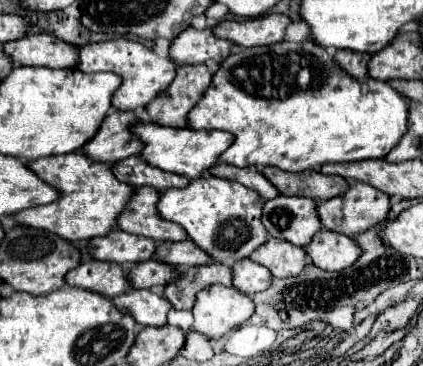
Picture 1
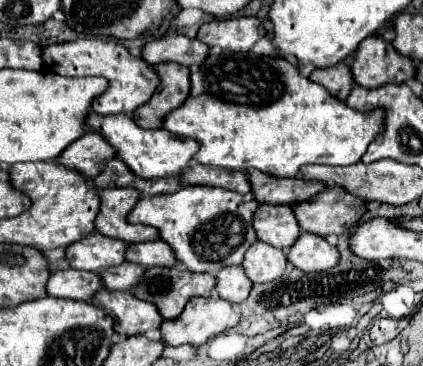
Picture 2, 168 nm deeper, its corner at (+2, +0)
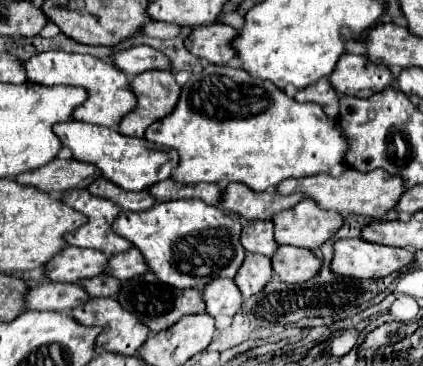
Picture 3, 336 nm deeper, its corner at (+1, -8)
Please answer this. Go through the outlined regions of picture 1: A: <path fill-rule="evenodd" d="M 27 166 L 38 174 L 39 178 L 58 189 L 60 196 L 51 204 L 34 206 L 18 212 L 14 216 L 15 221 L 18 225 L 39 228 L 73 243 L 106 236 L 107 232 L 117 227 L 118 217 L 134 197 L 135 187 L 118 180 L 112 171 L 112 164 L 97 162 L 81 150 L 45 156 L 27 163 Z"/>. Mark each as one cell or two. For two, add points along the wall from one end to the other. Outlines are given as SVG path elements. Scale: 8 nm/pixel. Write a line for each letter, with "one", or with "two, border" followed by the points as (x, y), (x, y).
A: one

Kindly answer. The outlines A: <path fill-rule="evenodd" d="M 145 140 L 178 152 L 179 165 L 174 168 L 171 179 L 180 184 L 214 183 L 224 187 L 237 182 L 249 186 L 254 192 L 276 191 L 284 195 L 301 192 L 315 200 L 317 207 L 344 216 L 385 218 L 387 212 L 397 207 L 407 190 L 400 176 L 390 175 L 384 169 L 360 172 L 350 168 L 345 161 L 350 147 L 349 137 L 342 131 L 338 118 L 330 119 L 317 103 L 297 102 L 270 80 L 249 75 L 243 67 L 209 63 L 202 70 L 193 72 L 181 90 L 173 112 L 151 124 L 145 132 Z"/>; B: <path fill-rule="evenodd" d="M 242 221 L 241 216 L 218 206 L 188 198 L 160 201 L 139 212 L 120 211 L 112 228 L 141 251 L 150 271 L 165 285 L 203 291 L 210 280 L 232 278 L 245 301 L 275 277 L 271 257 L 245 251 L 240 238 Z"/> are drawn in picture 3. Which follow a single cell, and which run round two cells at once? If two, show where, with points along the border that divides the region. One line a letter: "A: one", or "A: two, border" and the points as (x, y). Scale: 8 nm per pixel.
A: two, border (349, 167), (338, 176), (322, 171), (313, 175), (283, 179), (274, 188), (275, 190)
B: two, border (246, 251), (243, 261), (233, 278)

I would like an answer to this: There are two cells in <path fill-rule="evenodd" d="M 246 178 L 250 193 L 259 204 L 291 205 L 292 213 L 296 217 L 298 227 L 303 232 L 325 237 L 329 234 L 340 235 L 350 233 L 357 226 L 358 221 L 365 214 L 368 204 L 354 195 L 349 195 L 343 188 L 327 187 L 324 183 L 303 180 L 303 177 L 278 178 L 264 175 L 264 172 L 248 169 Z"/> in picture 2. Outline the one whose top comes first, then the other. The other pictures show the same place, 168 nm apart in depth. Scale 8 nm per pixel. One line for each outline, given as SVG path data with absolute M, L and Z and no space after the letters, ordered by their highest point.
M248 169L246 178L250 193L259 204L292 205L309 200L327 186L324 183L303 180L303 177L278 178L264 175L264 172Z
M326 187L310 197L309 200L292 204L291 209L301 231L325 237L329 234L350 233L351 229L357 226L362 215L365 214L367 206L368 204L364 200L357 199L354 195L349 195L349 193L343 191L343 188Z

